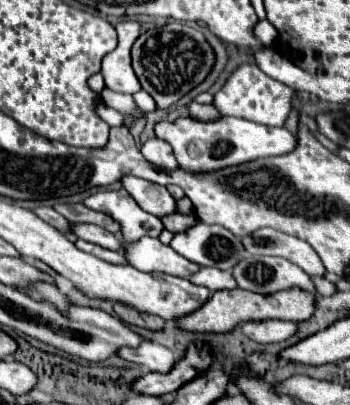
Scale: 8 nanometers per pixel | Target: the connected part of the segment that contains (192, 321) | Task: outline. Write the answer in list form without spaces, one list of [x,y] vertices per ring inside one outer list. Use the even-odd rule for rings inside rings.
[[[291,288],[291,290],[283,290],[271,296],[263,296],[263,294],[255,294],[249,290],[219,290],[215,292],[199,310],[177,318],[177,328],[185,330],[185,332],[231,332],[237,326],[241,326],[243,322],[263,322],[263,320],[291,320],[291,322],[303,322],[307,318],[311,318],[311,314],[315,312],[313,306],[313,296]]]

